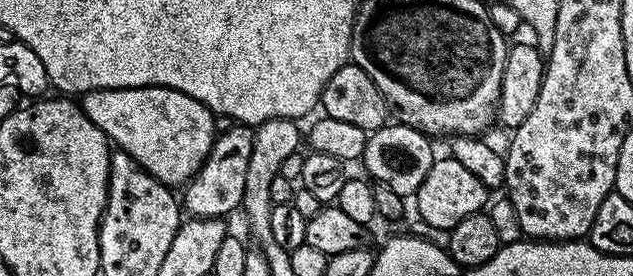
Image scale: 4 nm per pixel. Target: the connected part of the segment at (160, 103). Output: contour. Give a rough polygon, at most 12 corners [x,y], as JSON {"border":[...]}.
{"border":[[163,85],[81,94],[88,119],[148,175],[191,181],[210,108]]}

